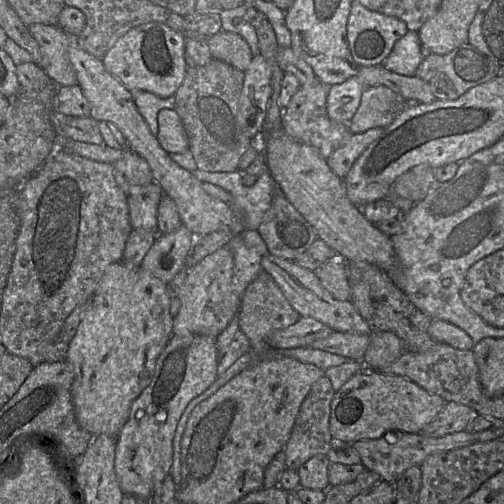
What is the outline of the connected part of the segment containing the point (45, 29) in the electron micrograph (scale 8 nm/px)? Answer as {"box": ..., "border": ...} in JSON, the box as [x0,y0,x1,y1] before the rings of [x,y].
{"box":[27,23,77,86],"border":[[[35,23],[27,27],[37,41],[41,60],[38,64],[58,86],[77,84],[76,73],[68,57],[68,36],[58,26]]]}

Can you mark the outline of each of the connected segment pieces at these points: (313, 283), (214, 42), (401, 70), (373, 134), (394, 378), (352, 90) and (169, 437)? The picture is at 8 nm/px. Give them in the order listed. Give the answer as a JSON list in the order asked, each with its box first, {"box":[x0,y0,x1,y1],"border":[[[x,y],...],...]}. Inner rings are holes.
[{"box":[261,254,371,335],"border":[[[268,254],[261,266],[277,283],[291,306],[303,317],[312,317],[330,327],[334,332],[354,332],[370,335],[371,329],[350,300],[340,301],[322,286],[316,272],[297,265],[294,261]]]},{"box":[207,31,252,72],"border":[[[219,31],[209,37],[207,44],[214,59],[223,61],[244,72],[251,63],[252,53],[248,43],[233,32]]]},{"box":[381,30,423,77],"border":[[[408,30],[381,65],[396,74],[413,77],[423,60],[421,46],[418,33]]]},{"box":[326,127,383,179],"border":[[[377,127],[360,134],[353,134],[343,146],[326,158],[327,165],[340,179],[344,179],[355,161],[382,134],[383,130]]]},{"box":[330,371,447,443],"border":[[[381,371],[357,373],[333,396],[330,432],[334,441],[346,443],[381,438],[390,431],[420,433],[447,403],[441,396],[427,392],[403,376]]]},{"box":[326,77,365,124],"border":[[[357,77],[328,87],[326,106],[329,118],[338,123],[348,124],[359,108],[365,88]]]},{"box":[115,335,217,499],"border":[[[172,335],[159,355],[151,383],[133,401],[129,417],[116,438],[115,471],[123,494],[151,499],[155,489],[170,474],[173,461],[173,438],[187,405],[205,392],[217,379],[216,338],[206,335]]]}]

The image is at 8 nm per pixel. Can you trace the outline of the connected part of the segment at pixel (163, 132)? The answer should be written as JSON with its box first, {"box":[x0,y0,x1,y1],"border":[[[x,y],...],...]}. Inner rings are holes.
{"box":[157,109,189,153],"border":[[[174,109],[159,111],[158,126],[157,139],[167,153],[183,153],[189,149],[187,133]]]}

